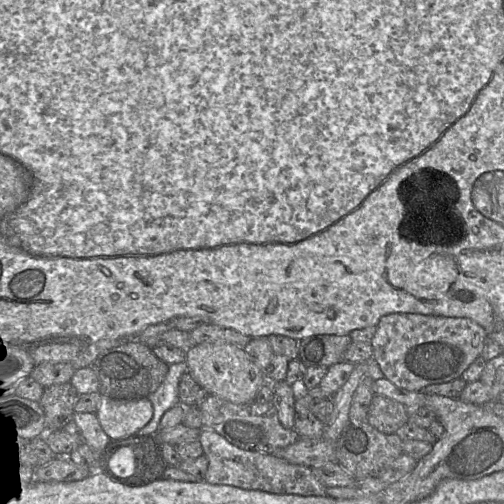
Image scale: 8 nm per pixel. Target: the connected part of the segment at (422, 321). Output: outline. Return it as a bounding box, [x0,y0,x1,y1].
[371,313,487,391]

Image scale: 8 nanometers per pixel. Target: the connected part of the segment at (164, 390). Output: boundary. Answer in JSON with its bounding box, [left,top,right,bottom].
[134,361,187,435]

